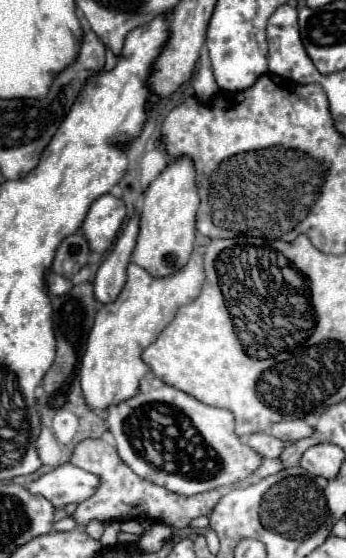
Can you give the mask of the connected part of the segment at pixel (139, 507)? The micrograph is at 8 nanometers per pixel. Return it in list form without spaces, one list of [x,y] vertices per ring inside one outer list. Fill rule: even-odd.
[[[103,439],[79,441],[73,449],[73,453],[71,453],[69,463],[99,477],[99,487],[97,487],[95,495],[89,497],[87,501],[79,503],[75,513],[71,515],[79,527],[87,527],[87,523],[93,521],[93,519],[103,521],[103,523],[147,519],[151,523],[163,523],[163,525],[169,525],[169,527],[175,527],[175,529],[183,529],[183,527],[189,525],[191,519],[195,519],[199,515],[209,515],[213,511],[213,505],[217,505],[217,501],[223,497],[221,489],[213,489],[213,491],[205,491],[205,493],[199,493],[199,495],[185,497],[185,495],[171,493],[165,487],[159,487],[151,481],[145,481],[145,479],[137,477],[121,461],[117,449]]]

